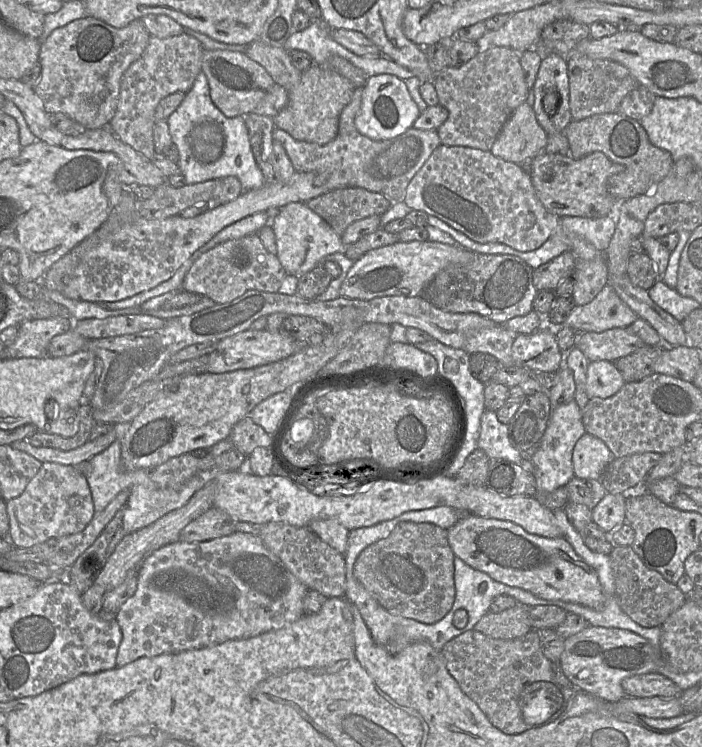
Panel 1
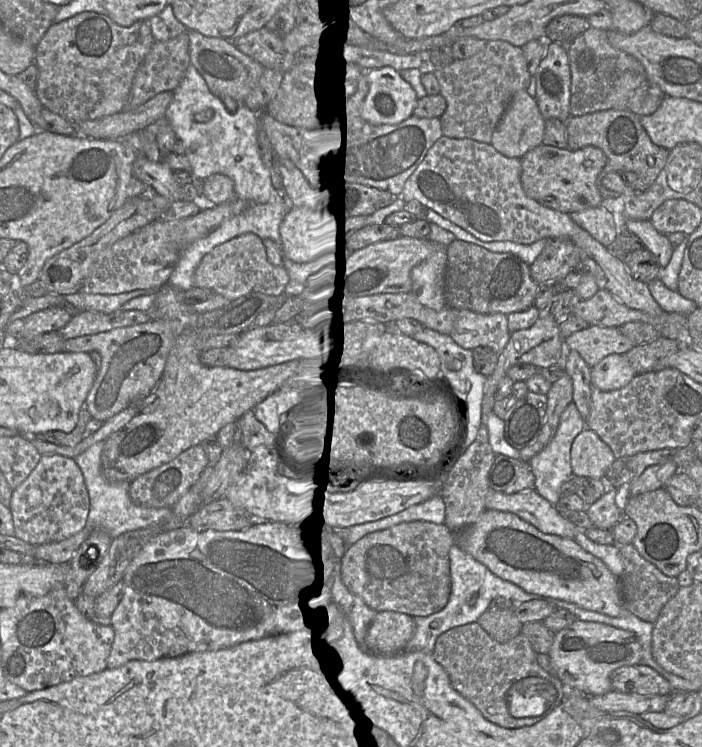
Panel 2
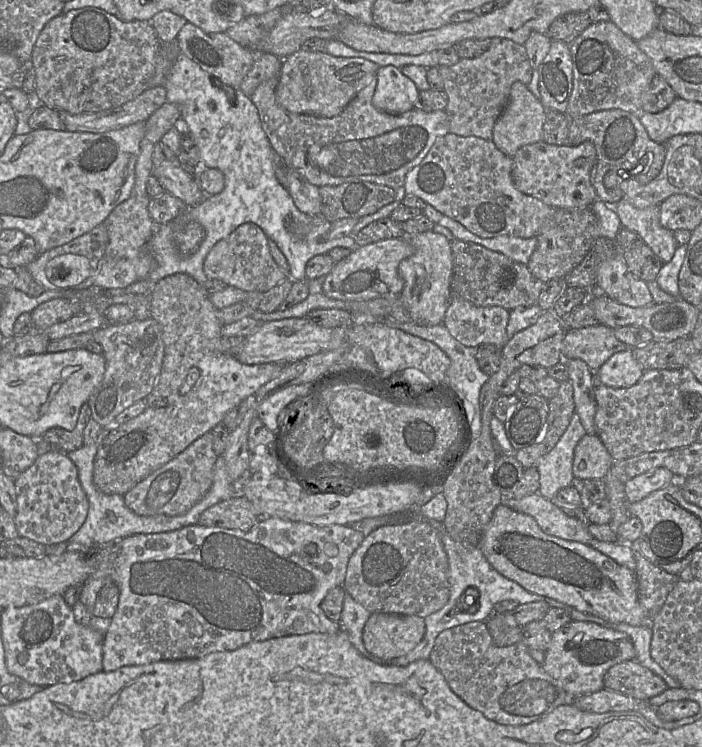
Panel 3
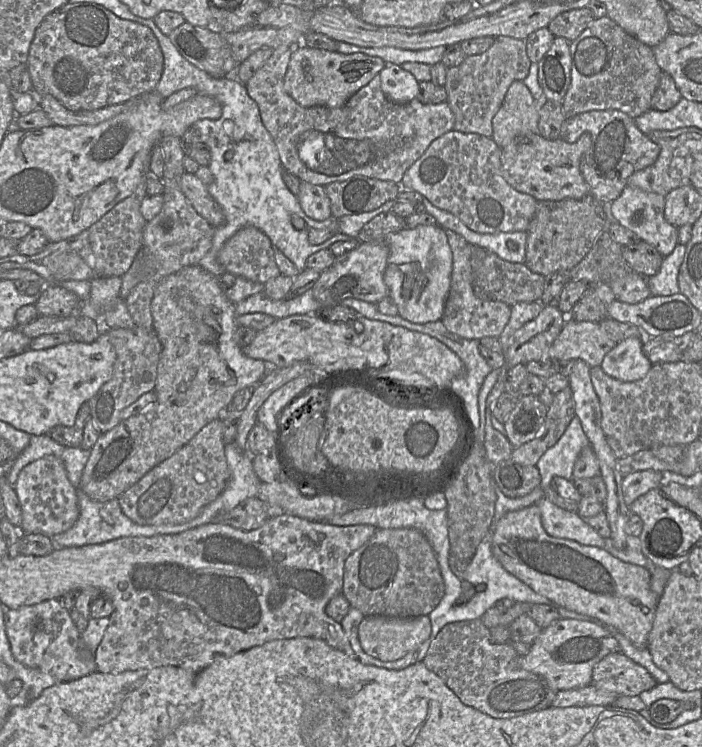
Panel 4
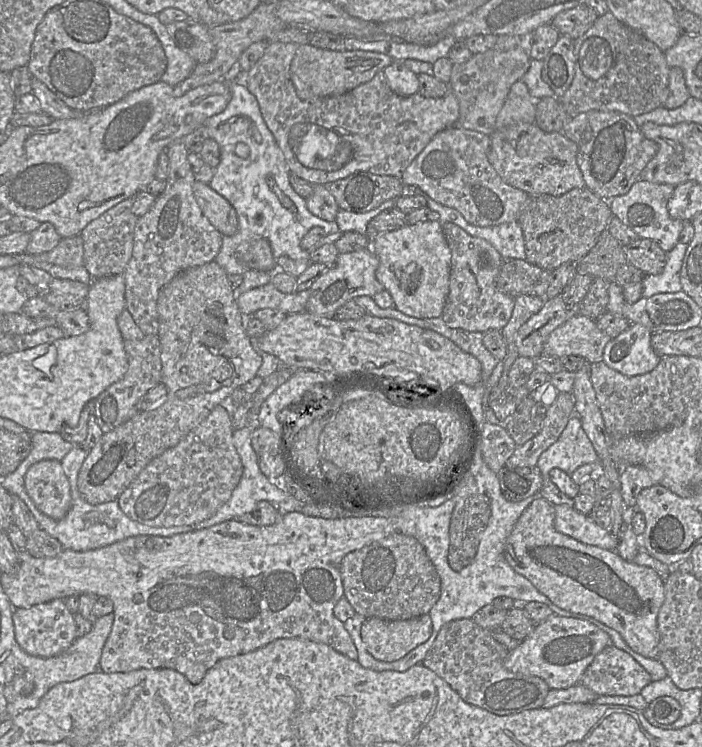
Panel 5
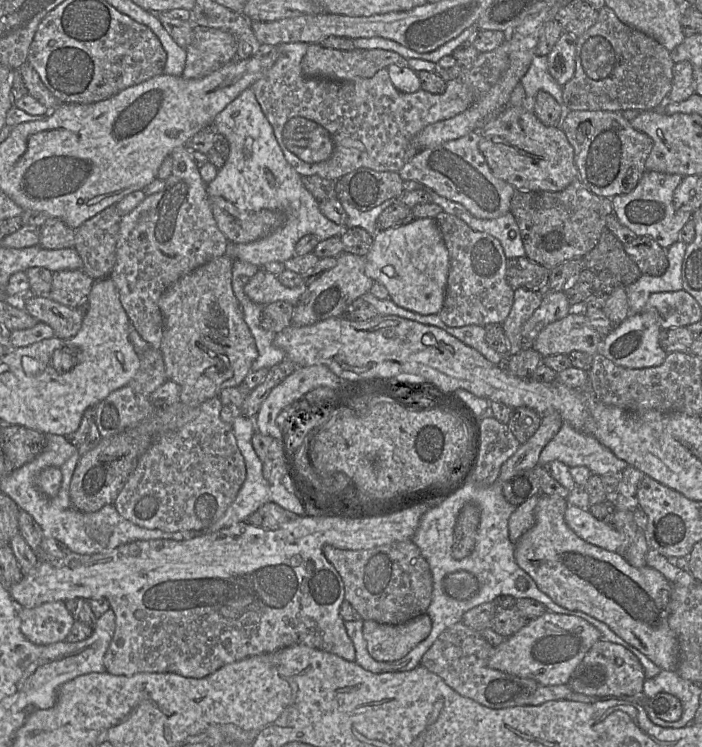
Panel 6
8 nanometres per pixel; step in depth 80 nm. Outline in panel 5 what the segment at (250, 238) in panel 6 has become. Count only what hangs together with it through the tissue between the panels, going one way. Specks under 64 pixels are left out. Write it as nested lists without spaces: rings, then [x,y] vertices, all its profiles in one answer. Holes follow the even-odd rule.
[[[199,180],[193,184],[193,193],[202,213],[223,236],[236,234],[237,213],[223,196]]]

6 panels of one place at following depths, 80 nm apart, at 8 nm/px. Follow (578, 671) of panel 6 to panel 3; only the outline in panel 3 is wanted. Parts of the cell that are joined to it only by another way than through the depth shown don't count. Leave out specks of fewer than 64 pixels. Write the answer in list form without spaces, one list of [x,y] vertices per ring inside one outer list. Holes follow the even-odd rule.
[[[634,659],[609,668],[603,681],[605,689],[624,694],[638,701],[648,701],[668,688],[661,677]]]

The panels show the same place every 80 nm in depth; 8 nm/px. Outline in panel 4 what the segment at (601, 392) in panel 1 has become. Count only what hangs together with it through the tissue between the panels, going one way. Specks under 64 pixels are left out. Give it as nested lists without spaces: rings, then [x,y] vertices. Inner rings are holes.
[[[630,337],[609,351],[601,364],[603,371],[623,382],[634,382],[644,378],[653,364],[643,352],[640,337]]]

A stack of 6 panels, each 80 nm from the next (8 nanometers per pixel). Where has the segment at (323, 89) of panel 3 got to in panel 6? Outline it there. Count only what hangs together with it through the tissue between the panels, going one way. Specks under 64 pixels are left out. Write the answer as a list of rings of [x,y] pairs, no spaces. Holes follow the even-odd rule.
[[[309,44],[304,55],[301,68],[307,77],[324,78],[333,81],[350,81],[360,78],[371,78],[376,72],[395,64],[400,67],[407,66],[407,59],[394,51],[383,49],[343,51],[324,48],[320,44]]]

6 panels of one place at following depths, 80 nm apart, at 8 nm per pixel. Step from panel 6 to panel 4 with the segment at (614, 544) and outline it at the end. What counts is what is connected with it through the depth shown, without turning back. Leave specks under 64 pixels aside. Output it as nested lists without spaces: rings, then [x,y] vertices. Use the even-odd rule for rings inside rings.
[[[545,497],[536,504],[541,511],[542,525],[549,535],[603,549],[609,543],[578,513],[562,509]]]

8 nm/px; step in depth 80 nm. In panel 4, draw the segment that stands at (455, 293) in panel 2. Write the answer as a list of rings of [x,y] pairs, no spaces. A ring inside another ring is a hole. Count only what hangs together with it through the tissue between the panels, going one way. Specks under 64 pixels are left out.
[[[473,245],[471,267],[474,292],[480,298],[500,301],[511,307],[520,302],[530,303],[541,300],[545,277],[532,272],[526,264],[509,262],[488,249]]]

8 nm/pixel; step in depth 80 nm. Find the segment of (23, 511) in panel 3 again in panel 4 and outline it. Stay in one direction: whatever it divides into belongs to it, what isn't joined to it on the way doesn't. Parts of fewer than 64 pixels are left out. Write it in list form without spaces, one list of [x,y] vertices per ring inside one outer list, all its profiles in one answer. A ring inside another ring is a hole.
[[[47,455],[25,466],[20,471],[14,488],[22,509],[20,529],[25,534],[53,537],[70,529],[79,518],[76,490],[68,479],[60,457]]]

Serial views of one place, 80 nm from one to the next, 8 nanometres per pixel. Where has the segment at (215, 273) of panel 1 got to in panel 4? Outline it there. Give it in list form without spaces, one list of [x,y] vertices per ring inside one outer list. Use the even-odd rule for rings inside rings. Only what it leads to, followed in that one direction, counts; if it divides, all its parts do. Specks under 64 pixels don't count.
[[[250,225],[224,243],[217,260],[227,273],[262,284],[281,274],[270,239]]]

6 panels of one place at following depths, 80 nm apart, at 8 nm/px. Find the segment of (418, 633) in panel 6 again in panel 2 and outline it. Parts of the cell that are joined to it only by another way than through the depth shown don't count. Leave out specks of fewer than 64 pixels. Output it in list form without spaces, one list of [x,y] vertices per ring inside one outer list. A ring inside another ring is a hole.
[[[392,611],[377,612],[366,635],[368,647],[380,655],[392,657],[401,651],[416,631],[412,616]]]

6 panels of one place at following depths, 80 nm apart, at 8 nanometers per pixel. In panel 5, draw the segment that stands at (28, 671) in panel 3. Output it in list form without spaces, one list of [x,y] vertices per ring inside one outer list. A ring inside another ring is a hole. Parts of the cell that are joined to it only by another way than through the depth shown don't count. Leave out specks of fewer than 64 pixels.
[[[53,599],[29,608],[15,608],[12,619],[18,645],[32,656],[49,658],[59,655],[76,639],[74,615],[67,609],[63,599]]]

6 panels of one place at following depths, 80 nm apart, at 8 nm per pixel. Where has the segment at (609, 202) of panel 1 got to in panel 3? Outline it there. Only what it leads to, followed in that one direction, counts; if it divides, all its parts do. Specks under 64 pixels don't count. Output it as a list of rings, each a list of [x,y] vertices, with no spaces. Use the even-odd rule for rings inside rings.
[[[544,141],[521,147],[512,157],[512,178],[522,193],[539,199],[554,209],[591,207],[598,199],[591,183],[591,169],[596,162],[596,150],[591,141],[577,146],[553,145]]]

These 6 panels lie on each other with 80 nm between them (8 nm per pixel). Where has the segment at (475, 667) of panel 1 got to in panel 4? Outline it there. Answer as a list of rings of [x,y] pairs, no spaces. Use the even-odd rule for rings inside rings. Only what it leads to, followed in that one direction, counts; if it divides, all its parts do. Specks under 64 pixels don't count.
[[[480,619],[446,624],[432,641],[422,663],[458,696],[461,702],[493,718],[507,719],[552,707],[558,690],[537,674],[521,667],[521,656],[508,644],[492,642],[490,629]]]

